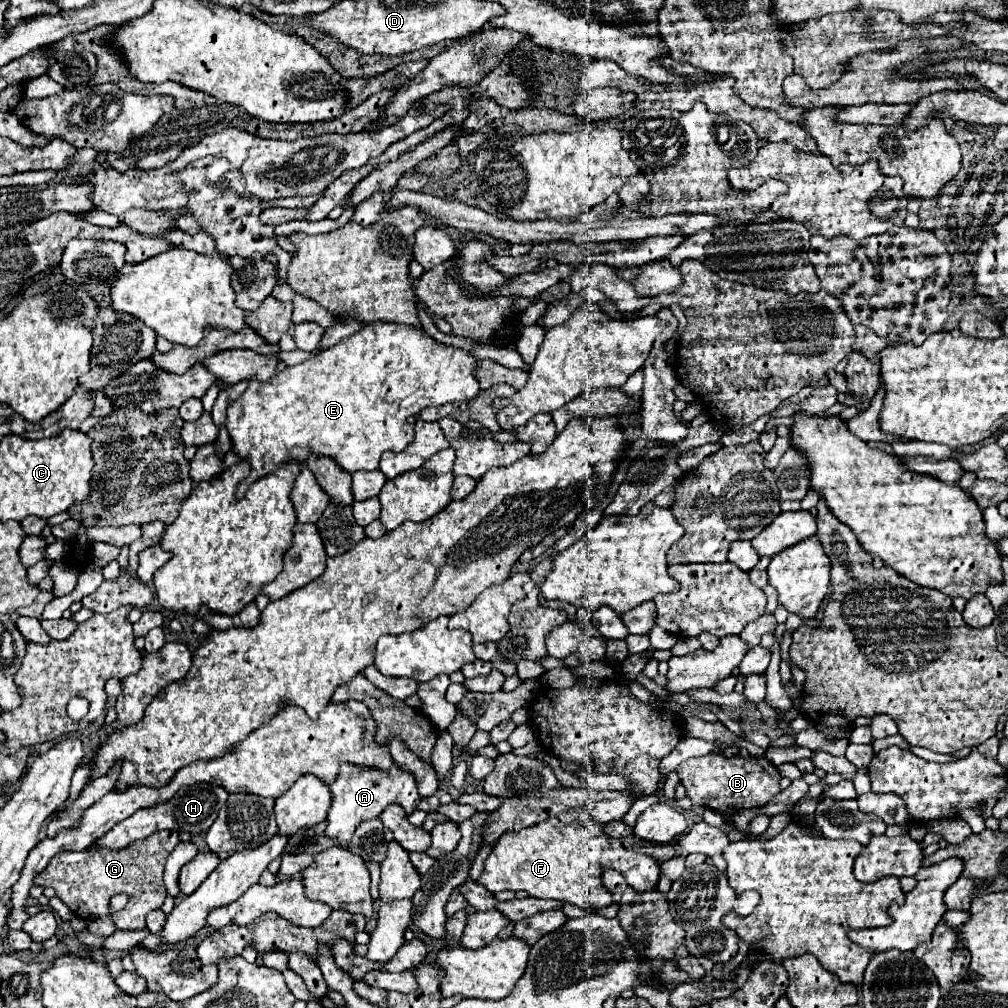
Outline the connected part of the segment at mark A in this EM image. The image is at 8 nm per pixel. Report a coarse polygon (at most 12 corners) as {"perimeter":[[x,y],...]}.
{"perimeter":[[341,763],[329,785],[327,835],[355,827],[389,805],[415,811],[413,773]]}

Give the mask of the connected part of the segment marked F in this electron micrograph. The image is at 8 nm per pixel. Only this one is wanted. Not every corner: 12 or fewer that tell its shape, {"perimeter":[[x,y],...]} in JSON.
{"perimeter":[[555,817],[501,835],[481,877],[587,911],[611,905],[603,869],[639,893],[653,857],[599,823]]}

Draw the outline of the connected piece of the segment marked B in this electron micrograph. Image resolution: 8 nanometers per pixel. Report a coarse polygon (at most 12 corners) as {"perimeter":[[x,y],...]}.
{"perimeter":[[765,757],[687,759],[695,805],[733,815],[769,803],[779,771]]}

